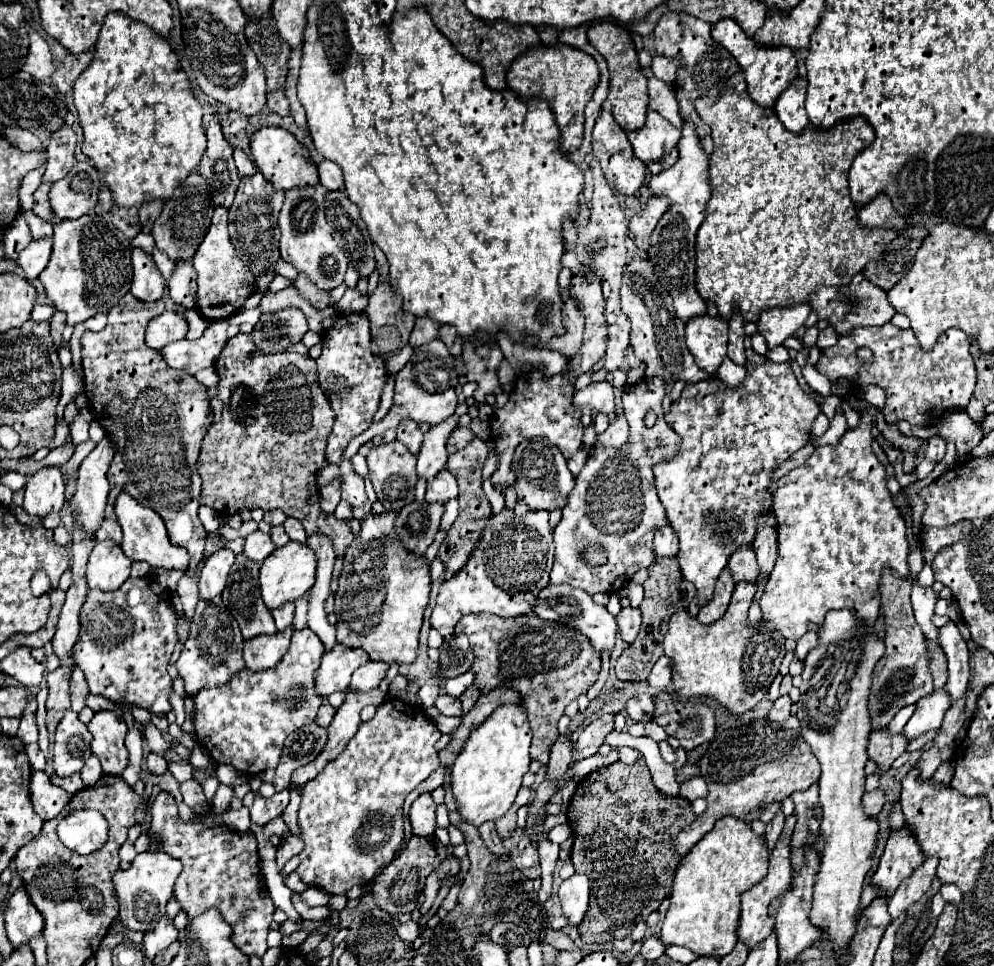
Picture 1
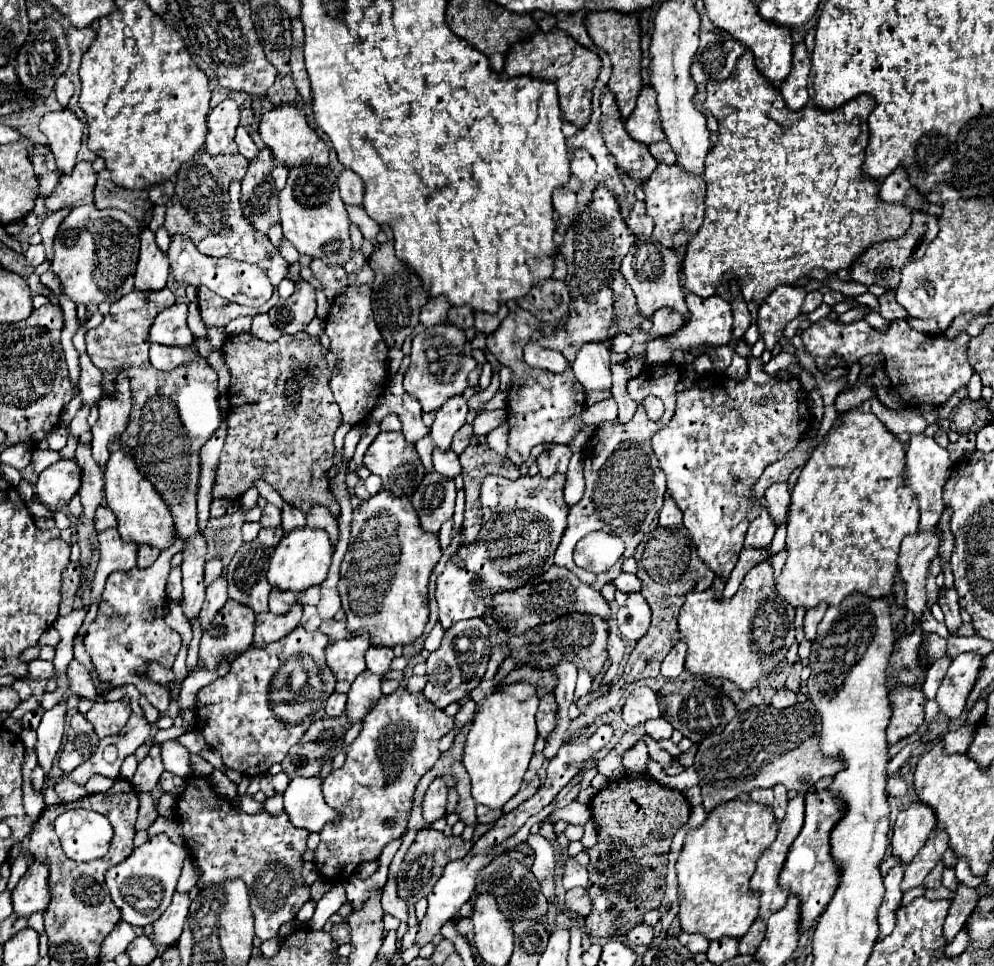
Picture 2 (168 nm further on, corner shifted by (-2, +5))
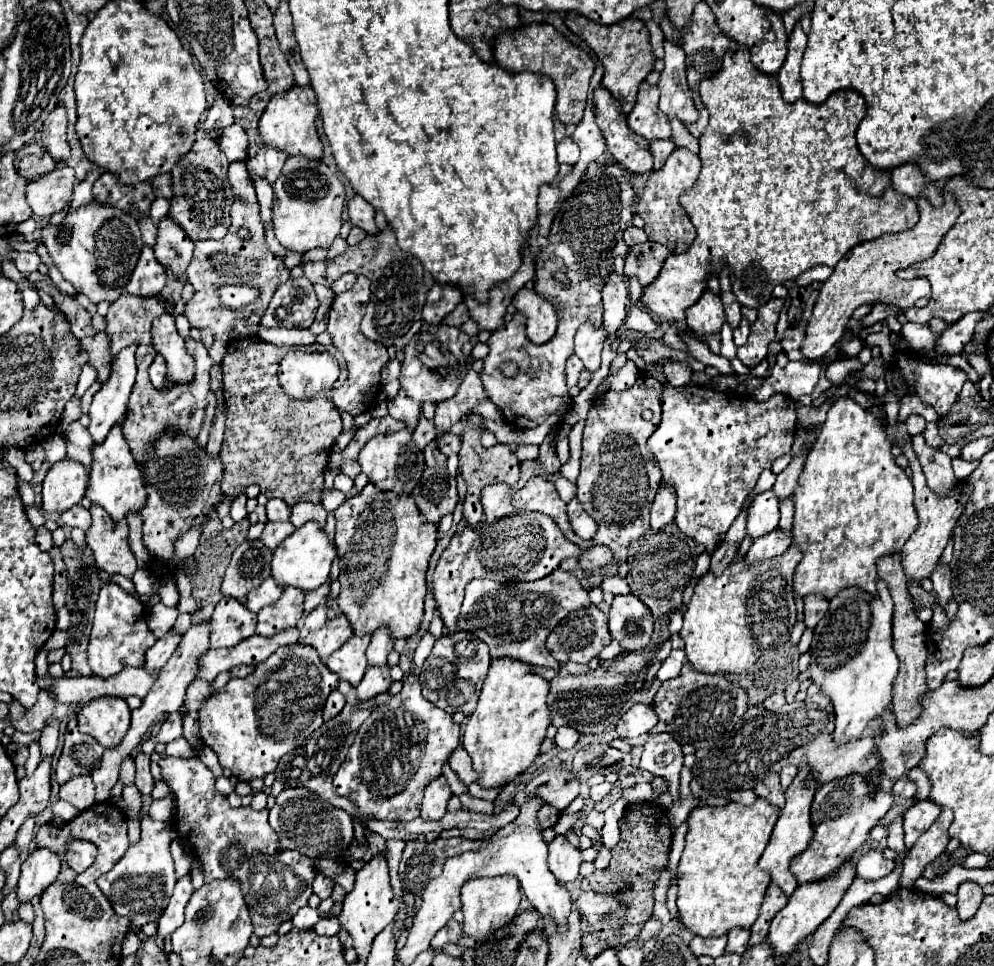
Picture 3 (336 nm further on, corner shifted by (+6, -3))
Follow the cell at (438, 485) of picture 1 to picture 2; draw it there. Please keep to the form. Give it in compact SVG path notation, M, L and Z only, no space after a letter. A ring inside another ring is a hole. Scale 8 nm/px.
M434 450L432 454L432 462L434 462L434 470L444 476L446 480L454 480L458 474L460 474L460 462L458 462L458 456L448 450L448 452L440 452L440 450Z

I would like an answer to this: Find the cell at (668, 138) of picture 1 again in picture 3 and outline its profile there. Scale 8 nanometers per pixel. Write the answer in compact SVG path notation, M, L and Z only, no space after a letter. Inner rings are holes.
M642 82L638 100L632 112L628 114L630 130L646 140L670 138L670 124L668 124L668 118L658 108L658 98L660 98L658 86Z

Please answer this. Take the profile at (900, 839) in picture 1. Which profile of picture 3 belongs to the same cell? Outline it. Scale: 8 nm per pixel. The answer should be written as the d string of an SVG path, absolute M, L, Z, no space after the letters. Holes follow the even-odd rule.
M920 800L910 806L904 814L904 840L906 848L912 848L914 842L932 826L932 822L940 816L940 806L932 804L932 800Z

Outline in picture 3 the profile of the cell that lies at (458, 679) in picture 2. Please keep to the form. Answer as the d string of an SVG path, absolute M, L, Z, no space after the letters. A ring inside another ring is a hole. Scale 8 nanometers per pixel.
M472 632L444 634L440 640L436 640L418 676L424 698L434 702L438 708L442 708L448 714L454 714L454 712L472 714L478 704L478 696L482 690L486 672L490 668L490 660L492 658L488 654L488 646Z

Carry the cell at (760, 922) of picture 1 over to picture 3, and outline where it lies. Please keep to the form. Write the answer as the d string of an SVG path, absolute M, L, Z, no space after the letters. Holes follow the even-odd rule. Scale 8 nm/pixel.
M804 764L804 768L798 770L794 782L788 786L786 790L786 806L780 810L780 818L774 826L774 832L772 832L772 838L770 838L770 844L766 846L762 858L760 858L760 868L770 872L772 876L772 882L776 882L786 896L790 896L794 890L796 890L796 878L792 876L790 872L790 862L800 856L800 852L804 852L804 848L810 844L812 840L812 818L810 818L810 806L812 806L812 800L814 800L814 794L816 794L816 788L804 788L804 780L808 780L808 776L814 776L816 774L812 772L812 768L808 768L808 764Z

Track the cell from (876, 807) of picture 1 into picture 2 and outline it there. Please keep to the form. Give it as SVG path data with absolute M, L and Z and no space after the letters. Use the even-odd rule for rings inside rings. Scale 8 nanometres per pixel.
M898 776L888 778L886 792L888 792L890 798L902 798L902 796L906 794L906 790L908 790L908 784L906 784L902 778L898 778Z

